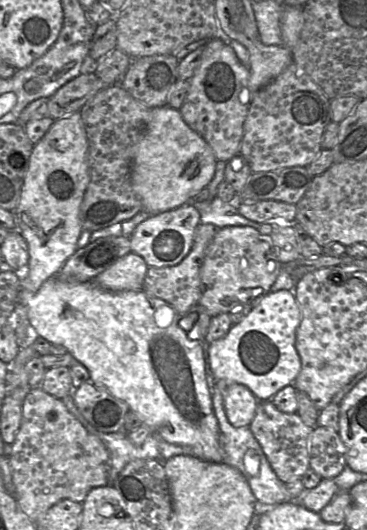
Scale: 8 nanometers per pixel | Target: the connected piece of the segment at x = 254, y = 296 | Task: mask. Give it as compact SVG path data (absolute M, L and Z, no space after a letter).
M230 226L216 230L200 270L202 295L199 301L210 316L235 308L254 308L269 292L283 264L267 236L252 227Z

